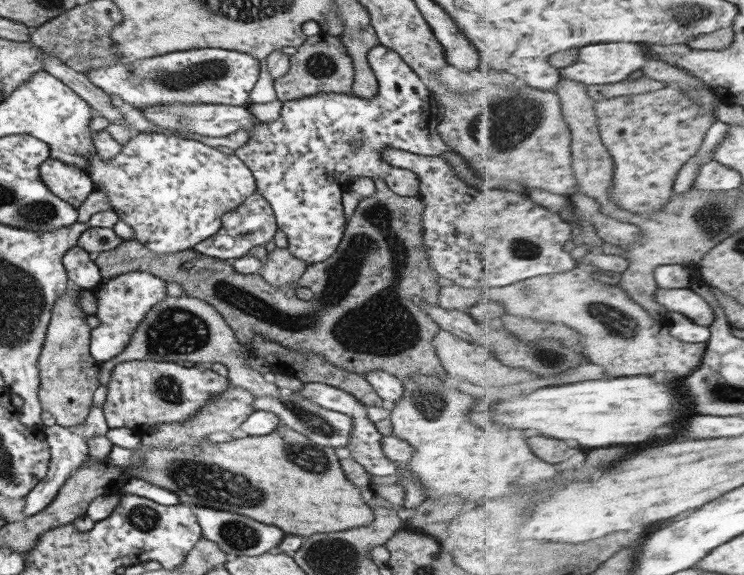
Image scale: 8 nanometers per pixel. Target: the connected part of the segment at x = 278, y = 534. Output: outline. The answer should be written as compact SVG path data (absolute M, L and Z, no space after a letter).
M195 507L193 514L196 524L200 527L201 537L205 540L215 542L219 550L228 557L237 556L259 556L275 550L279 541L286 533L276 527L267 526L261 522L253 522L249 518L243 518L239 514L227 514L221 510L212 510L204 507Z

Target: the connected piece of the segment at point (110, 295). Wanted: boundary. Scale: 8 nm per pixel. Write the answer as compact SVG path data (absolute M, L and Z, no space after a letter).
M131 271L99 281L92 289L97 302L97 311L93 315L99 320L99 325L89 331L88 348L95 362L106 362L127 346L135 326L139 326L139 320L145 318L145 312L149 312L155 302L161 302L165 298L165 286L163 279L149 274L148 271Z

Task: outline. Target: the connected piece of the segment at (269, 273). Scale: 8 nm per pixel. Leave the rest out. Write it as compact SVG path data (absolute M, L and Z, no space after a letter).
M274 248L267 253L259 275L266 285L270 285L273 289L281 289L288 285L295 286L296 280L299 280L306 265L303 260L293 258L287 252L287 248Z

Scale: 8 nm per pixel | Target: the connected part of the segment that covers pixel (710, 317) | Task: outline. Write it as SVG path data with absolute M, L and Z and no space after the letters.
M691 288L661 290L655 294L655 299L665 306L668 312L681 312L693 322L711 328L715 321L715 312L712 306L701 295Z

